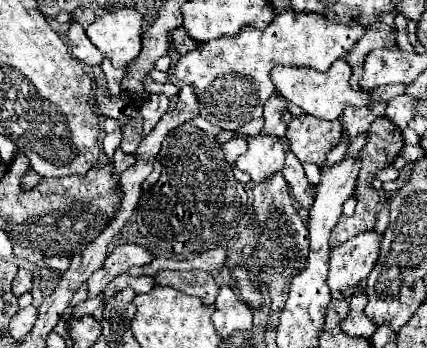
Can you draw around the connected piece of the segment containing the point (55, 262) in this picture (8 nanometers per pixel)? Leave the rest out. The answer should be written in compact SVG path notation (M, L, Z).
M44 257L44 264L51 270L64 272L70 264L70 257Z

